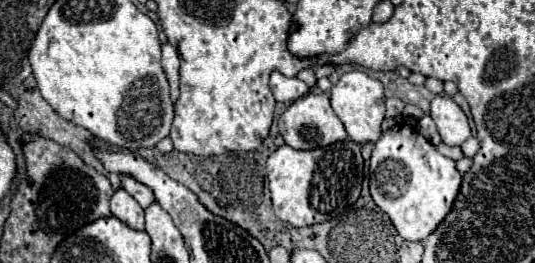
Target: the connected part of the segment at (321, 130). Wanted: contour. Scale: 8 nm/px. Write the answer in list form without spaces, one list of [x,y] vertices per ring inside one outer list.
[[[306,93],[304,97],[298,97],[278,119],[278,129],[280,135],[284,137],[286,145],[292,149],[316,149],[316,147],[326,147],[336,141],[346,139],[346,129],[342,121],[334,115],[330,107],[330,99],[324,93]]]

